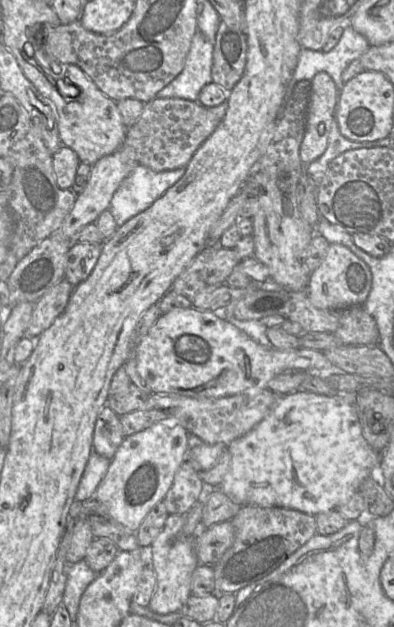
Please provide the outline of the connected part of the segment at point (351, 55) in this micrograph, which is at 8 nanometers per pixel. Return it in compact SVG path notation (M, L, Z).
M346 24L344 27L343 34L337 43L337 45L328 52L323 52L322 50L311 50L303 48L299 52L298 62L293 71L292 79L288 84L288 91L292 91L296 82L301 80L307 80L311 82L313 77L318 72L328 73L334 80L336 87L338 89L338 98L339 94L343 89L344 81L342 79L342 73L345 68L354 60L358 59L362 54L364 54L370 47L367 39L357 32L350 24Z

